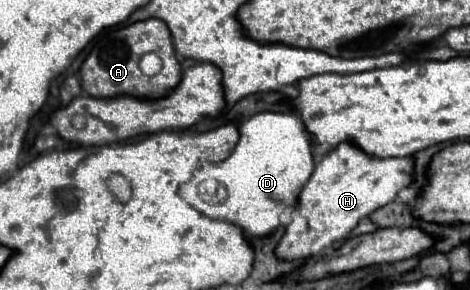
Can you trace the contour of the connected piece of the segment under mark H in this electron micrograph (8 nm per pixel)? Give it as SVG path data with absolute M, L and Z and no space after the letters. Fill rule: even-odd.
M343 142L329 154L325 154L317 164L297 196L297 206L293 208L293 220L285 228L283 238L275 248L279 260L301 260L307 256L317 256L325 248L343 240L361 218L369 216L373 210L393 202L403 186L409 186L413 178L413 158L367 158L357 146Z

